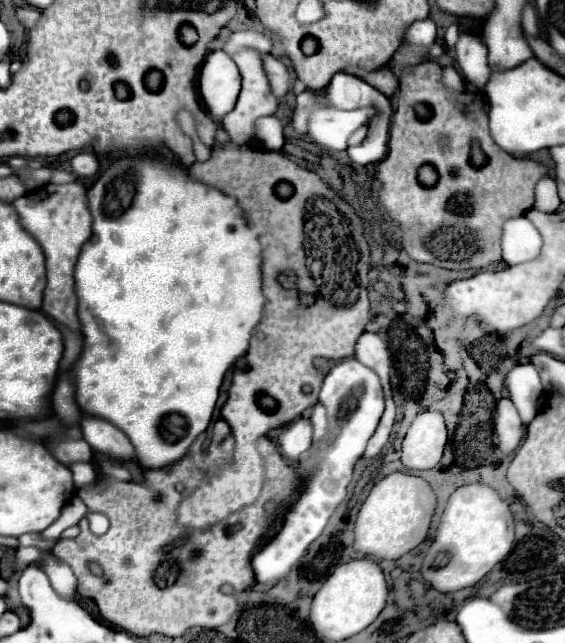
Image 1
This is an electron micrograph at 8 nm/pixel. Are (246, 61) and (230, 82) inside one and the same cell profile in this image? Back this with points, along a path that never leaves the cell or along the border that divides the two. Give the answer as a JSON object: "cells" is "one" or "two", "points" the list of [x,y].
{"cells":"two","points":[[219,125],[224,116],[235,108],[238,96],[240,95],[241,76],[233,57]]}

